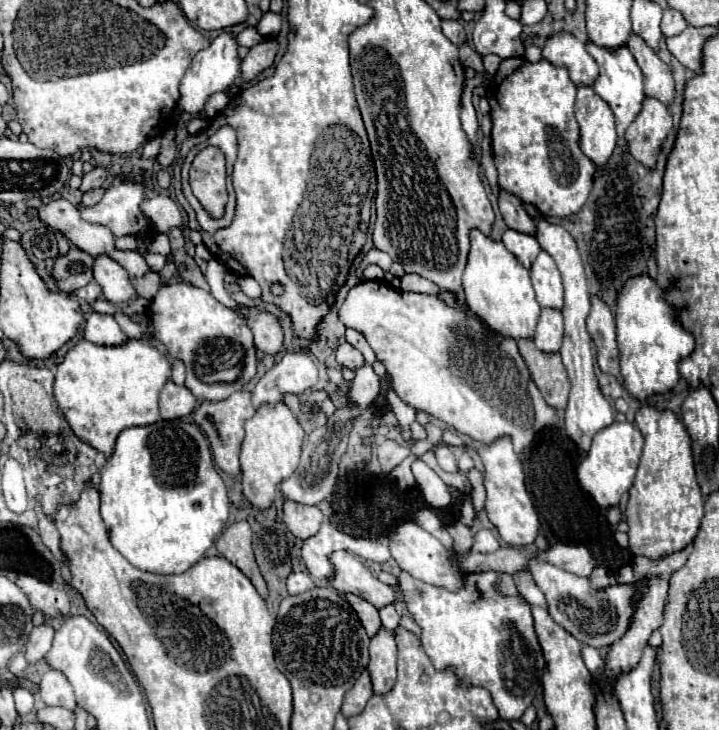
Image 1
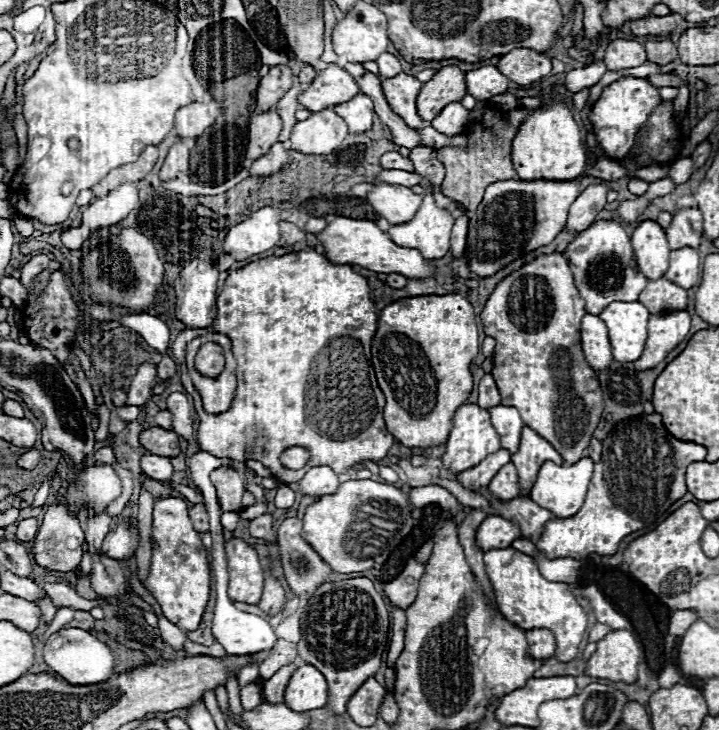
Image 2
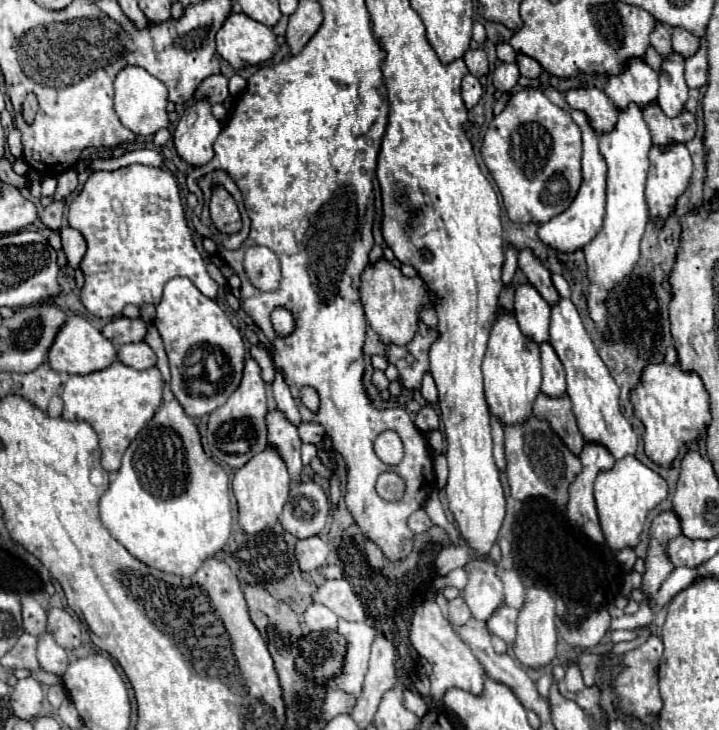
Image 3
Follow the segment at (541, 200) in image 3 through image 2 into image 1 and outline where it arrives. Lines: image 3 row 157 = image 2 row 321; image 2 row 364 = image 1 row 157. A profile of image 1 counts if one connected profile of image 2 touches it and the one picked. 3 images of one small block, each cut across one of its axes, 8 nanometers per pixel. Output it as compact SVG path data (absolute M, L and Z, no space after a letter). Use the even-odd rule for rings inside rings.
M524 56L506 58L488 86L490 116L492 116L492 154L498 170L498 184L516 194L524 204L532 204L542 216L570 216L582 208L590 190L596 166L580 150L580 132L574 118L576 84L570 80L566 68L552 66L546 58L528 62Z

